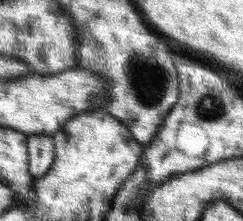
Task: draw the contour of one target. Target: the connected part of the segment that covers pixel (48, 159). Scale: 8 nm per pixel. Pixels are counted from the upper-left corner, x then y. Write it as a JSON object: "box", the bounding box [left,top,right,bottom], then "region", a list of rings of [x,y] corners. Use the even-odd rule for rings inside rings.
{"box":[27,134,55,179],"region":[[[35,134],[27,137],[28,168],[35,179],[51,169],[55,157],[53,138],[49,134]]]}

